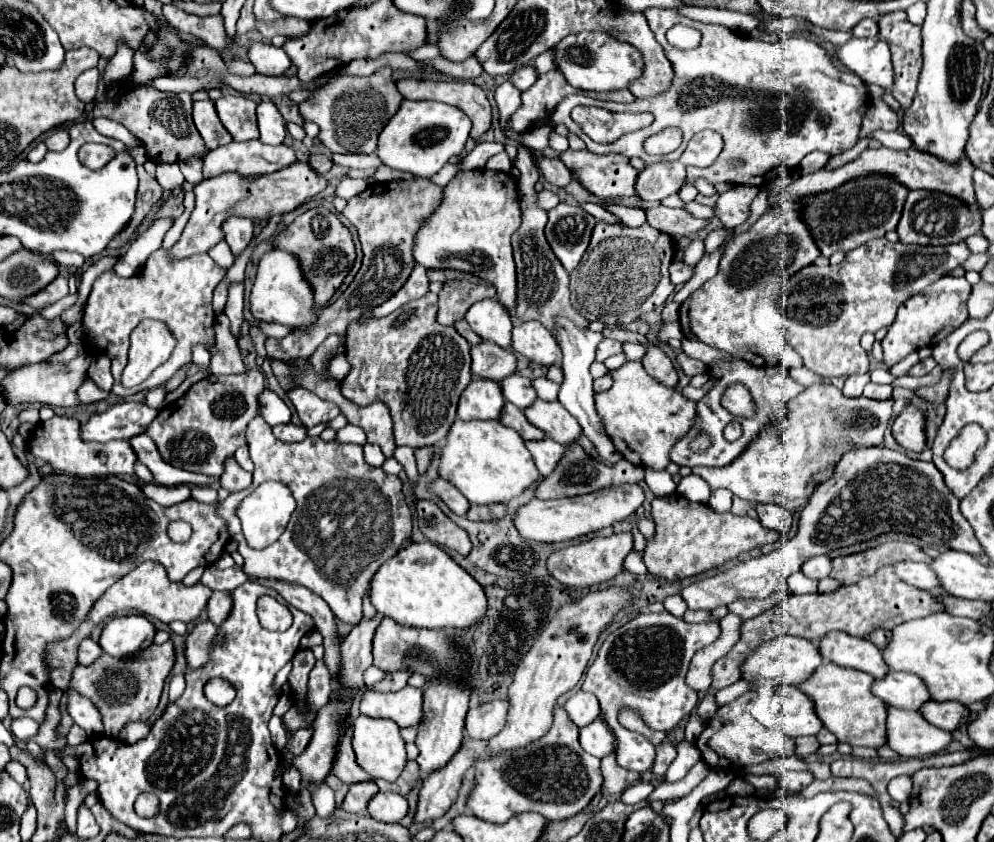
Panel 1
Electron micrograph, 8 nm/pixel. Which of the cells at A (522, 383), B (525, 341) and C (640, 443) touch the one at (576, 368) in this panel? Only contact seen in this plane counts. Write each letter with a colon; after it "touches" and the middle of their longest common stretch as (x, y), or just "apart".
A: apart
B: touches (559, 347)
C: touches (606, 427)

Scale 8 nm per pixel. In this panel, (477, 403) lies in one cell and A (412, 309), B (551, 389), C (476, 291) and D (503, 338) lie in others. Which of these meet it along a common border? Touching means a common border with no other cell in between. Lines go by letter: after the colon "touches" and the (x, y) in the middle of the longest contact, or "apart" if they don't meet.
A: touches (460, 397)
B: apart
C: apart
D: apart

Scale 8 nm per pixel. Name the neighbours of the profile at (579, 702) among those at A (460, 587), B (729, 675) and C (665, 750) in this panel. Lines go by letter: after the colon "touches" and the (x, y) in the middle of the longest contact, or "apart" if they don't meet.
A: apart
B: apart
C: apart

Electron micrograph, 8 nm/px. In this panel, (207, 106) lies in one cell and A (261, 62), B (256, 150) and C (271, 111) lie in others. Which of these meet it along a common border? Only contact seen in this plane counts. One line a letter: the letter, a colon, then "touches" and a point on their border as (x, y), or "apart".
A: apart
B: touches (220, 145)
C: apart

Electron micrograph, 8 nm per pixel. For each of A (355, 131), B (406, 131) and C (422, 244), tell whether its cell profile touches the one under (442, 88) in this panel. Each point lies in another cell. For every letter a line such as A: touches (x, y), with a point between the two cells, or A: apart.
A: touches (399, 91)
B: touches (449, 105)
C: apart

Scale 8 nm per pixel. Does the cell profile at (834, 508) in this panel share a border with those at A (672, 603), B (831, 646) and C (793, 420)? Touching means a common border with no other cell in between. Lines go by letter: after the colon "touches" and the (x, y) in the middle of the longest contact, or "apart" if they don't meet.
A: touches (684, 601)
B: apart
C: touches (860, 446)

